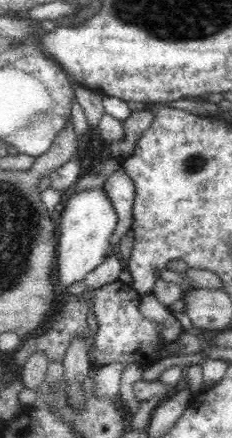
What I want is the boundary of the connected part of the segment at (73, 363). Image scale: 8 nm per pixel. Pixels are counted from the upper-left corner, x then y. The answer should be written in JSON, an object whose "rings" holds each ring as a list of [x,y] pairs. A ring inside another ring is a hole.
{"rings":[[[75,336],[71,342],[69,342],[69,348],[65,352],[64,369],[66,379],[70,384],[70,398],[73,403],[77,403],[77,407],[83,401],[83,395],[81,393],[81,385],[78,380],[85,375],[87,369],[90,368],[88,362],[88,347],[84,336]]]}

